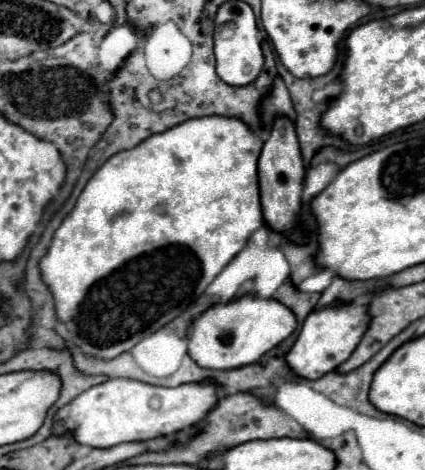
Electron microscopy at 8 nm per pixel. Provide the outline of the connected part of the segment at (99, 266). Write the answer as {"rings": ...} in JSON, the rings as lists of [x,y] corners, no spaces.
{"rings":[[[201,116],[193,120],[185,120],[165,132],[151,134],[143,142],[139,142],[135,148],[129,148],[125,152],[117,152],[117,156],[111,156],[87,182],[85,190],[81,192],[75,208],[71,214],[63,220],[59,230],[53,236],[51,248],[47,250],[45,258],[41,260],[41,274],[45,284],[49,284],[53,298],[55,298],[55,310],[59,320],[67,326],[67,330],[75,336],[75,344],[83,348],[85,354],[97,356],[97,358],[113,358],[121,352],[127,352],[143,340],[145,336],[157,332],[161,326],[171,322],[175,316],[179,316],[197,296],[205,292],[205,288],[215,280],[215,276],[231,262],[235,254],[243,250],[249,236],[263,226],[263,212],[261,212],[261,196],[259,196],[259,174],[257,174],[257,160],[259,152],[263,148],[263,140],[241,120],[235,116]]]}

